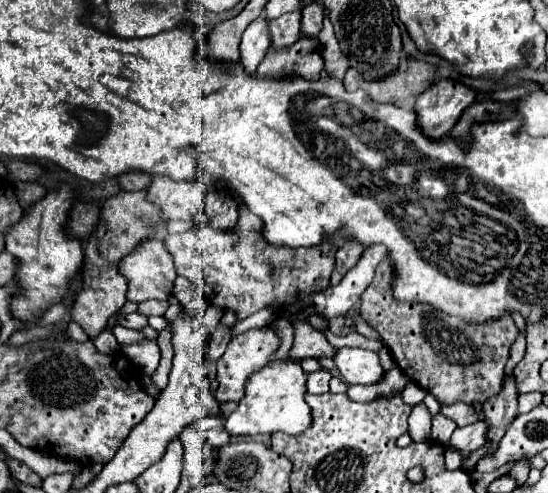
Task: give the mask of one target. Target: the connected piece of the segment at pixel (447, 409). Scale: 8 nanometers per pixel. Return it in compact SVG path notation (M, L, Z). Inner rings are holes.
M452 403L452 405L442 405L442 413L450 417L458 427L466 427L478 421L478 413L470 403Z

